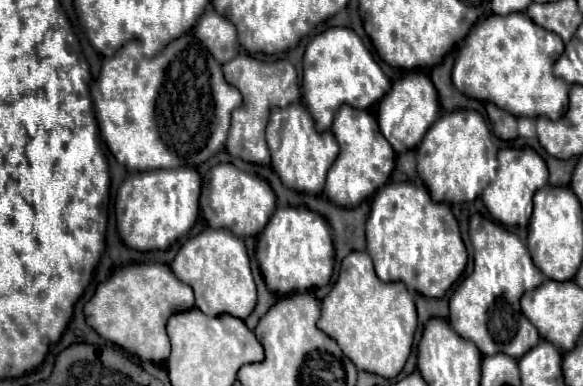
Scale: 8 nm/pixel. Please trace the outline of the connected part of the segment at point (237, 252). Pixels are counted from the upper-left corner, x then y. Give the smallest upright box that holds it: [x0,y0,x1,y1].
[170,228,256,318]

